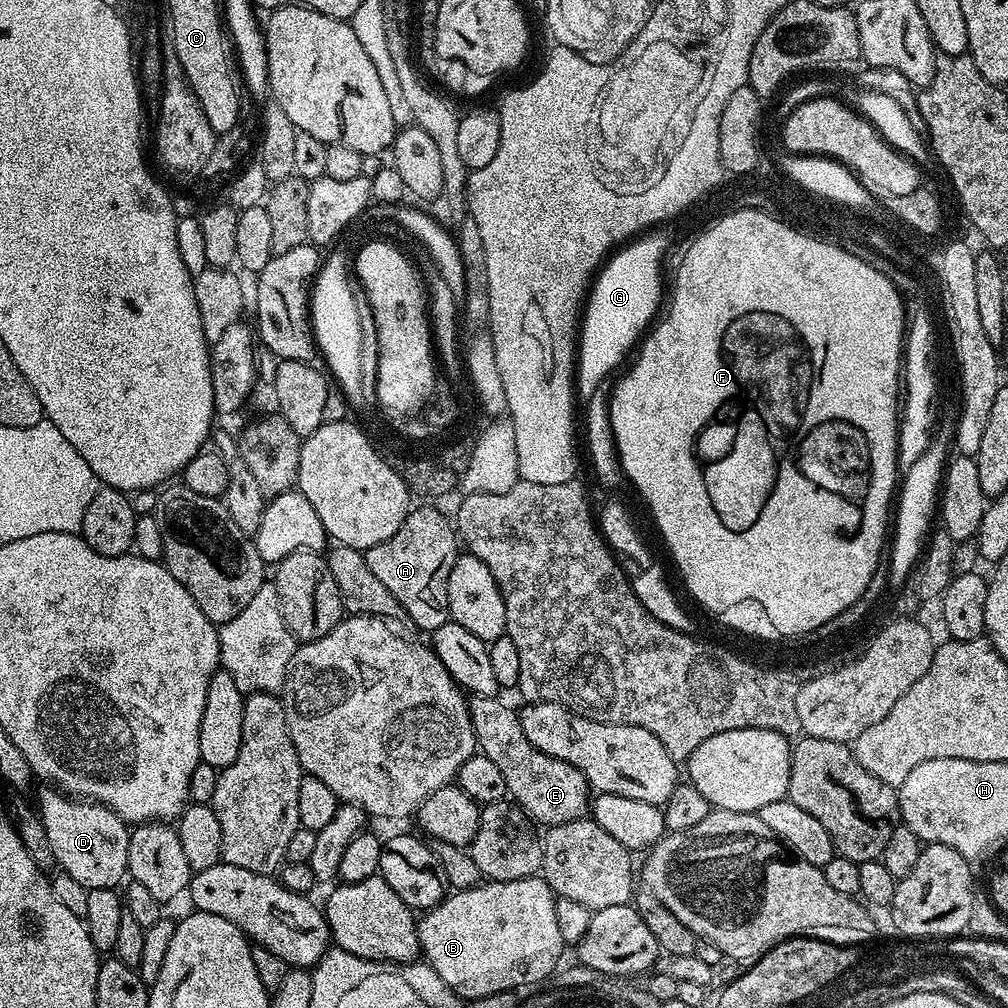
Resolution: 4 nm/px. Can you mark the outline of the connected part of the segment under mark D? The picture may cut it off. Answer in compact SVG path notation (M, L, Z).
M44 786L40 792L38 811L42 826L46 826L46 835L54 850L59 871L70 874L82 886L90 888L116 888L120 879L125 879L128 871L128 833L129 825L114 810L104 804L98 804L83 798L73 798L52 786Z

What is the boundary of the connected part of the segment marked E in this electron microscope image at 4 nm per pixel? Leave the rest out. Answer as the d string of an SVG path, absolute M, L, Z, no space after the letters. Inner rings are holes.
M473 696L468 699L468 712L471 714L472 729L475 730L477 749L490 758L490 762L498 765L498 770L506 781L508 796L513 803L519 805L527 815L535 822L543 826L552 827L566 822L585 819L590 812L590 785L588 779L578 770L578 766L570 766L558 758L551 758L536 747L531 746L530 740L522 734L522 726L519 713L514 707L510 708L506 703L500 701L499 697Z

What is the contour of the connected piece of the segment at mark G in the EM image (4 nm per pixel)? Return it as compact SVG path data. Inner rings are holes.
M659 234L647 236L621 247L603 265L589 291L581 321L576 363L576 392L583 399L587 400L594 394L594 390L623 360L624 354L635 347L638 336L642 336L649 327L648 322L658 306L662 258L669 246Z

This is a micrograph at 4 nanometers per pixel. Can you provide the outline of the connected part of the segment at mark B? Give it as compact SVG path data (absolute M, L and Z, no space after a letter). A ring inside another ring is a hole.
M540 874L518 878L514 882L490 880L475 884L473 888L453 891L444 897L442 903L427 909L419 917L418 931L423 959L464 1002L500 991L519 990L527 984L543 985L540 983L557 971L556 963L566 951L564 939L558 931L558 918L554 915L557 899L556 893Z

